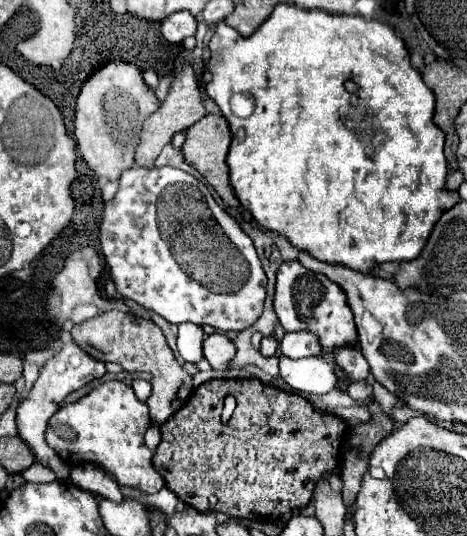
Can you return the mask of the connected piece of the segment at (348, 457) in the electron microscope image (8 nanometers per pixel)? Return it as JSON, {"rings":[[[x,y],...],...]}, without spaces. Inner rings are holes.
{"rings":[[[375,400],[369,404],[369,412],[371,412],[371,420],[351,426],[347,432],[347,440],[343,444],[341,494],[345,506],[355,502],[361,478],[369,470],[369,454],[395,428],[395,420],[387,416]]]}

